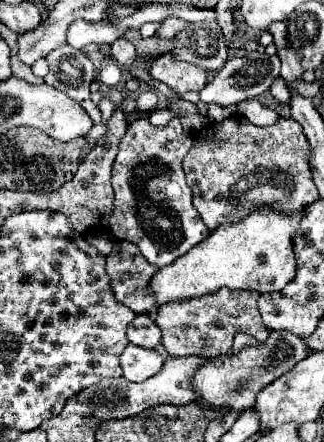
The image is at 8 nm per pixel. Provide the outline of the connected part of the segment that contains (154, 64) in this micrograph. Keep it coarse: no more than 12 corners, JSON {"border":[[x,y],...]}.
{"border":[[171,51],[147,71],[175,93],[201,91],[209,71],[177,61]]}

